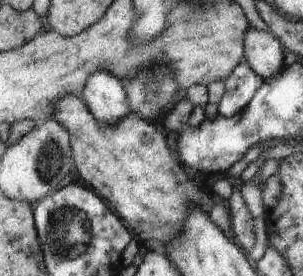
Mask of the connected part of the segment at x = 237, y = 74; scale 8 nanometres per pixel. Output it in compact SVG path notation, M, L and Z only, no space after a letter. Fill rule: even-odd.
M241 61L225 80L225 94L218 104L218 114L231 117L244 110L256 94L262 79L246 61Z

